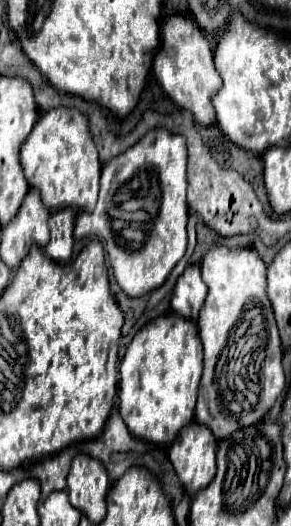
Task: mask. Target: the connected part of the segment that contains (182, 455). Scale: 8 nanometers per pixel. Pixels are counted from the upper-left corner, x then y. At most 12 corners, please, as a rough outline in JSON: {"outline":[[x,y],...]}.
{"outline":[[193,421],[179,431],[169,459],[187,491],[215,475],[217,439]]}

